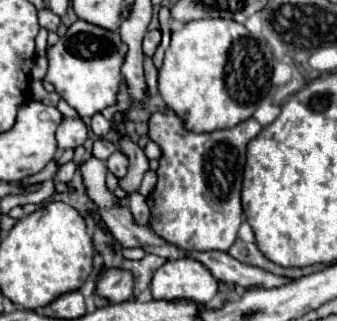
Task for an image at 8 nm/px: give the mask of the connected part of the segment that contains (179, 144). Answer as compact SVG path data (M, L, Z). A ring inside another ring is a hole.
M151 115L149 137L163 151L157 169L159 181L147 197L151 229L185 251L227 251L237 239L237 231L243 221L241 181L245 147L255 135L259 135L259 131L261 125L253 117L231 129L193 133L185 129L183 119L177 115Z

